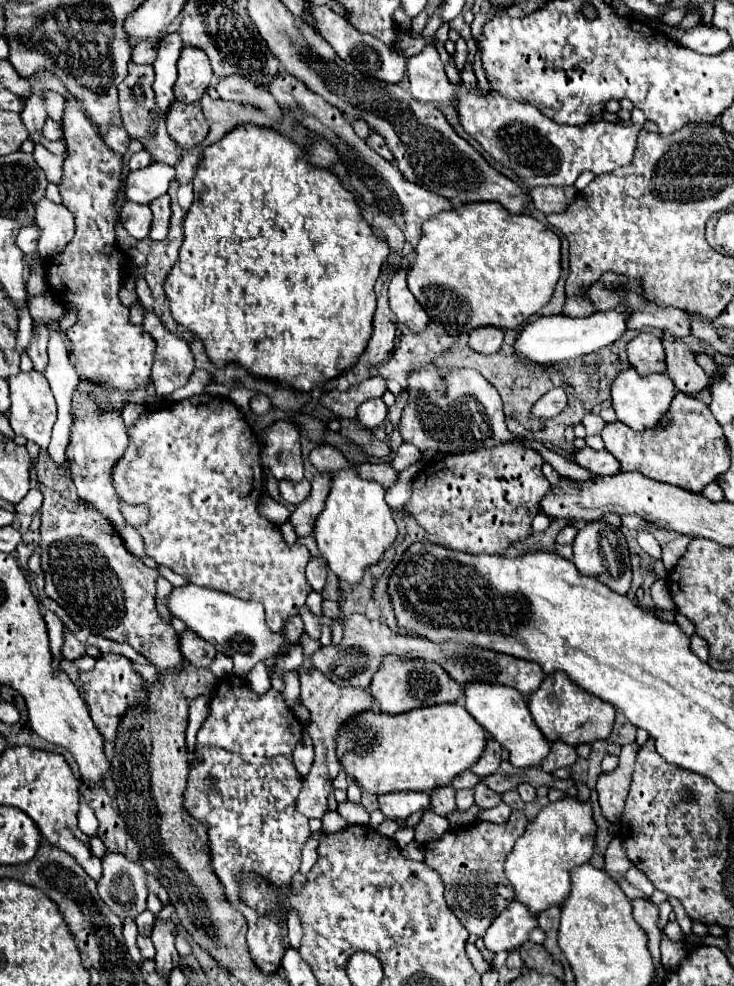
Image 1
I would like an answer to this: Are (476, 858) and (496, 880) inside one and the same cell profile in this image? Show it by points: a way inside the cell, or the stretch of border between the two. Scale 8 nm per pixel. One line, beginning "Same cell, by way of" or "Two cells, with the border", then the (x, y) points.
Same cell, by way of (481, 875)

